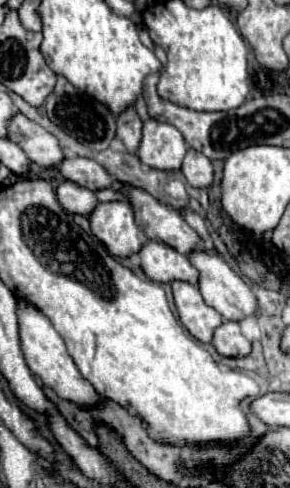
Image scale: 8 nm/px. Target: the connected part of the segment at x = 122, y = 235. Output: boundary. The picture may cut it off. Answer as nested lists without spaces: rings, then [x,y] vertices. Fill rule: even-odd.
[[[125,200],[99,202],[89,214],[89,224],[91,232],[117,258],[139,252],[147,242],[145,232],[135,224],[131,204]]]

